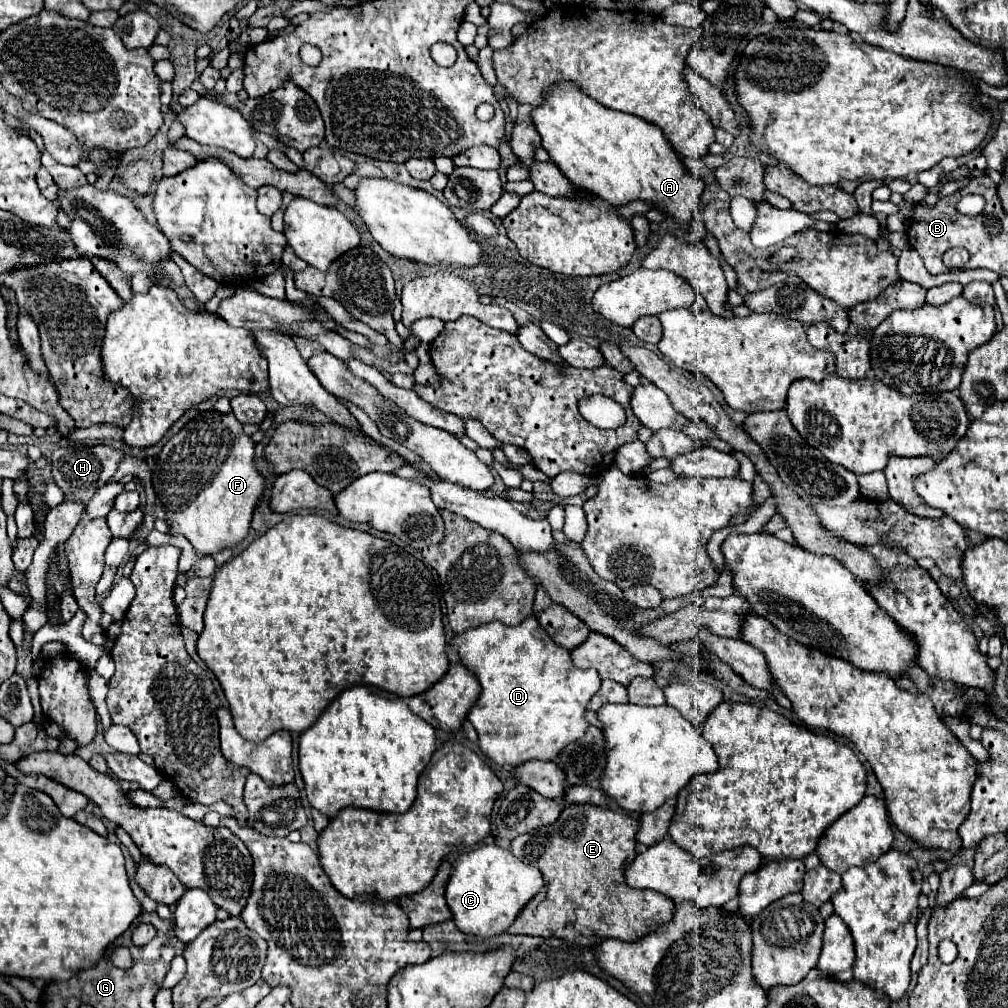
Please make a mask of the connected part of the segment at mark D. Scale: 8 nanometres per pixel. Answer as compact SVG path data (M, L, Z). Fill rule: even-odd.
M528 616L518 626L506 626L500 622L482 624L466 630L450 640L458 650L460 662L472 670L482 686L482 694L468 714L468 720L478 732L478 746L484 756L502 766L518 766L528 760L554 760L564 746L582 738L588 730L584 720L586 704L600 688L600 678L596 670L580 670L572 664L570 652L558 646L546 630L538 624L536 616Z

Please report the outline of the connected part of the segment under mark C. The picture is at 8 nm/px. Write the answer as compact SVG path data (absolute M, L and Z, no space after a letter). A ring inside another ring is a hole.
M488 844L478 846L472 852L460 854L454 872L446 886L446 904L452 912L452 920L464 934L476 934L492 938L506 932L522 908L544 886L544 878L538 868L526 866L512 852Z

